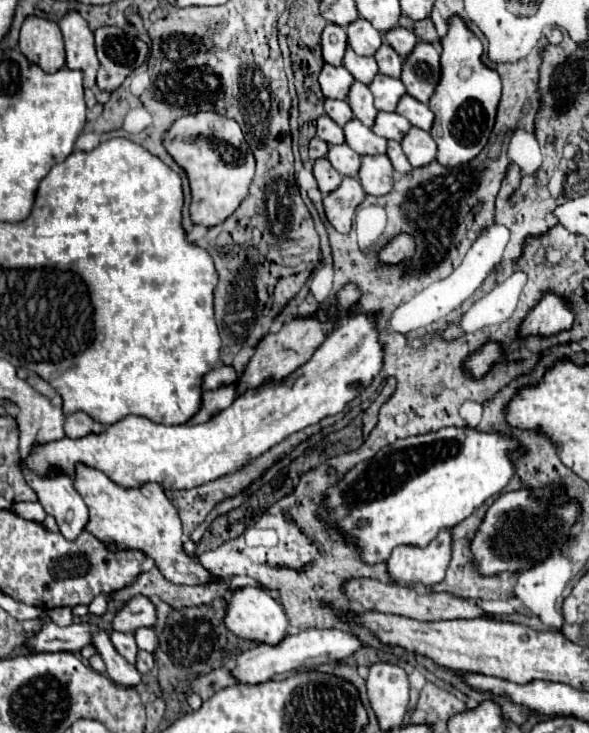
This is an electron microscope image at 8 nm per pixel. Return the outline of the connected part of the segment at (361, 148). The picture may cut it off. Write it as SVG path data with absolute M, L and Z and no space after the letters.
M351 119L343 127L345 143L359 155L381 155L387 149L387 139L375 135L359 119Z

